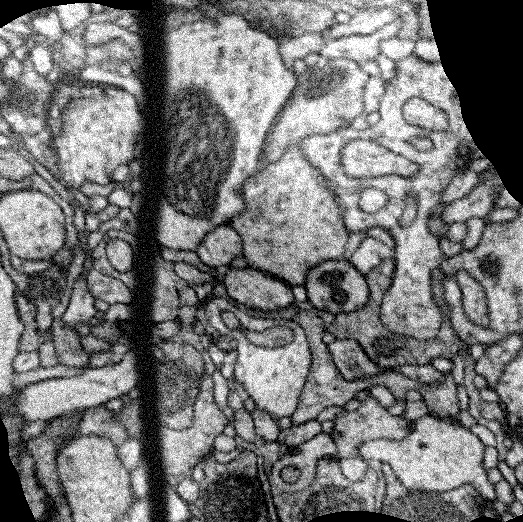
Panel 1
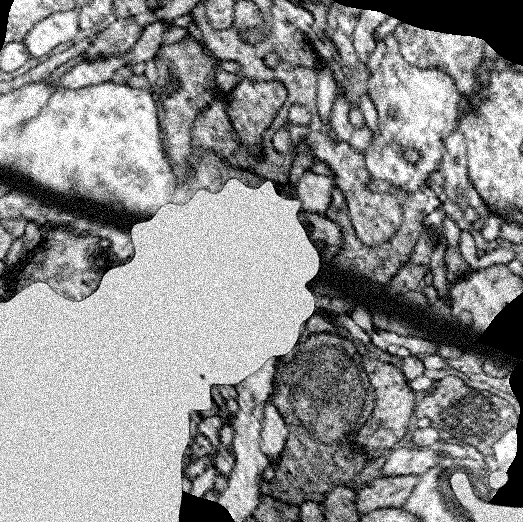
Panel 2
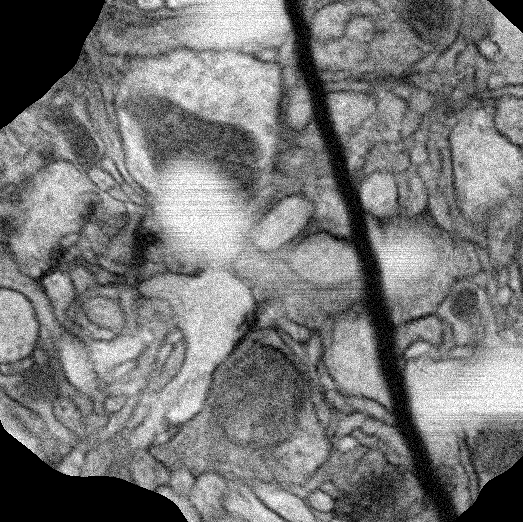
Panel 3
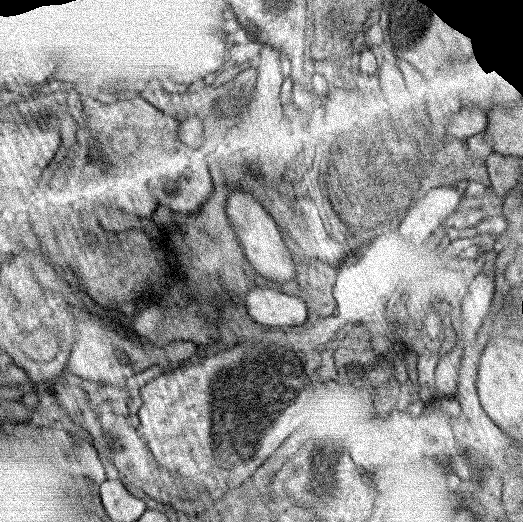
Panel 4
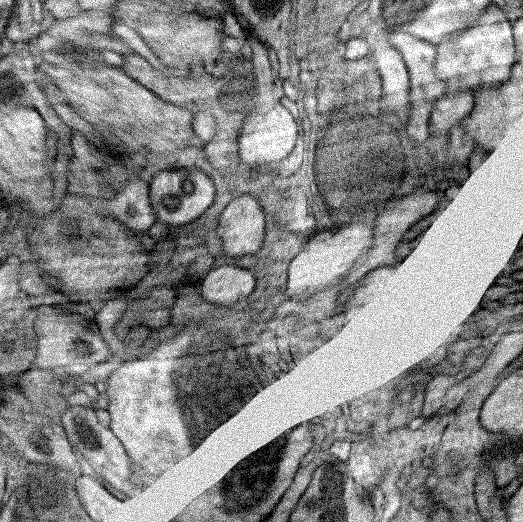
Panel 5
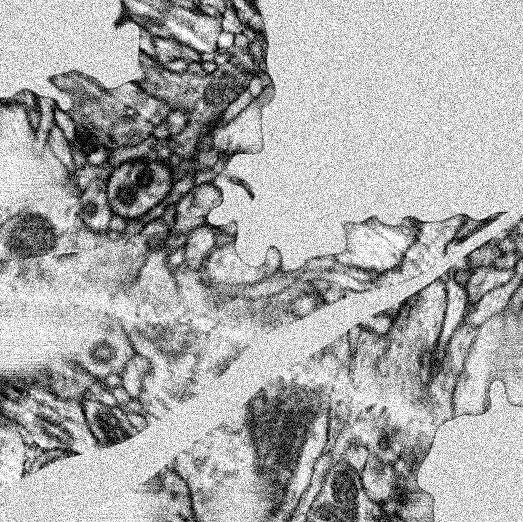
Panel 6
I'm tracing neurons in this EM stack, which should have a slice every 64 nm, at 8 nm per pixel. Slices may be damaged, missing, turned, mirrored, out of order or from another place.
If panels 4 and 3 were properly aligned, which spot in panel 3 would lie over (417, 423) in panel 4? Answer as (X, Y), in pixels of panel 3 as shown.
(56, 235)

